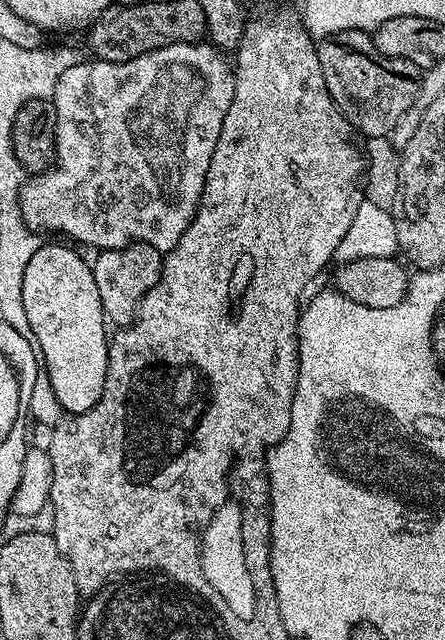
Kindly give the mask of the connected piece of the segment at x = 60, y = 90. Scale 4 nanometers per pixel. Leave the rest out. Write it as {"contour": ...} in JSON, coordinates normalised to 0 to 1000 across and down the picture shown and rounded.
{"contour":[[[463,64],[400,66],[371,75],[353,75],[344,81],[326,81],[288,97],[227,97],[220,94],[180,94],[137,125],[128,125],[119,158],[124,163],[124,250],[119,258],[76,275],[63,277],[43,295],[43,323],[52,342],[81,363],[126,359],[133,366],[153,366],[162,380],[187,384],[213,384],[216,392],[261,391],[292,384],[297,378],[324,378],[369,394],[387,391],[407,375],[416,356],[434,344],[456,305],[456,289],[470,269],[470,250],[479,244],[479,231],[488,231],[488,213],[497,213],[497,194],[506,188],[506,175],[515,175],[515,163],[524,156],[528,119],[524,103],[506,92],[503,80]]]}

